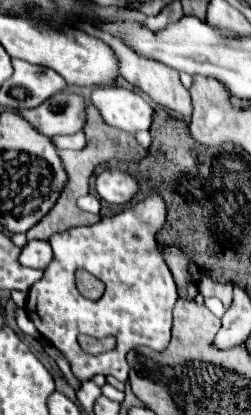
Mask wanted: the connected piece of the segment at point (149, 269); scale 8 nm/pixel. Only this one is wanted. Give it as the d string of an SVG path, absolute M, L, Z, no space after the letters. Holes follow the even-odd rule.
M151 192L133 208L109 218L103 216L91 226L75 226L49 238L55 258L43 272L43 278L31 286L25 310L41 336L67 356L71 372L79 380L91 380L95 374L111 374L125 382L129 372L125 356L129 350L137 346L165 350L169 346L173 322L171 312L177 300L177 288L155 240L155 234L163 228L163 224L165 202L157 192ZM77 268L85 268L105 282L105 294L99 300L87 300L77 292ZM79 334L89 334L93 338L113 336L117 344L111 352L89 356L79 348Z

